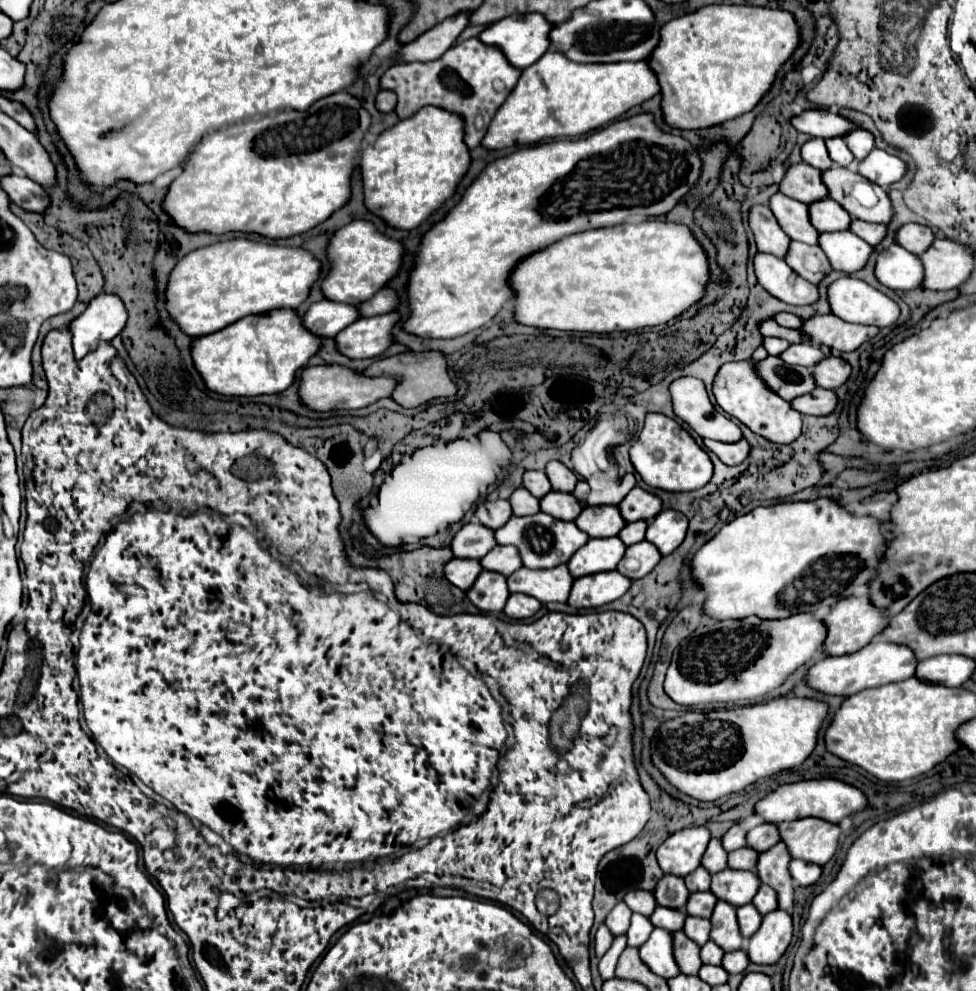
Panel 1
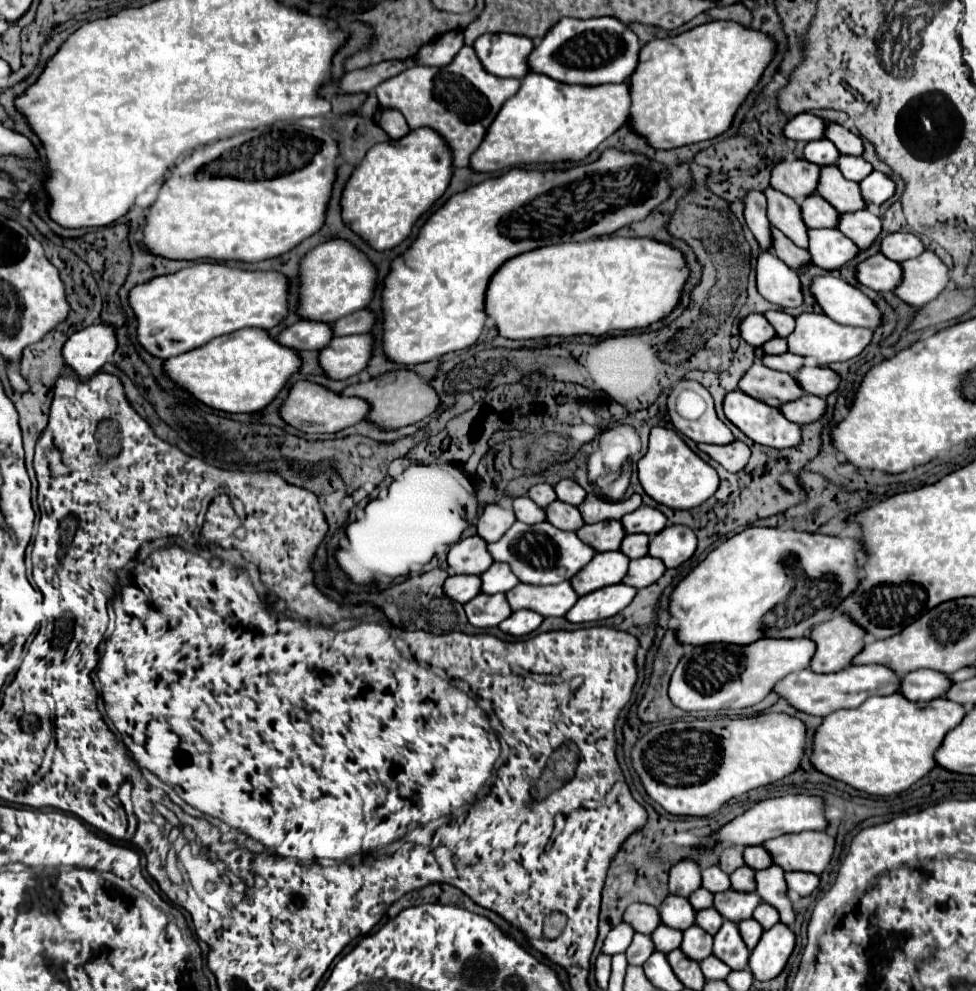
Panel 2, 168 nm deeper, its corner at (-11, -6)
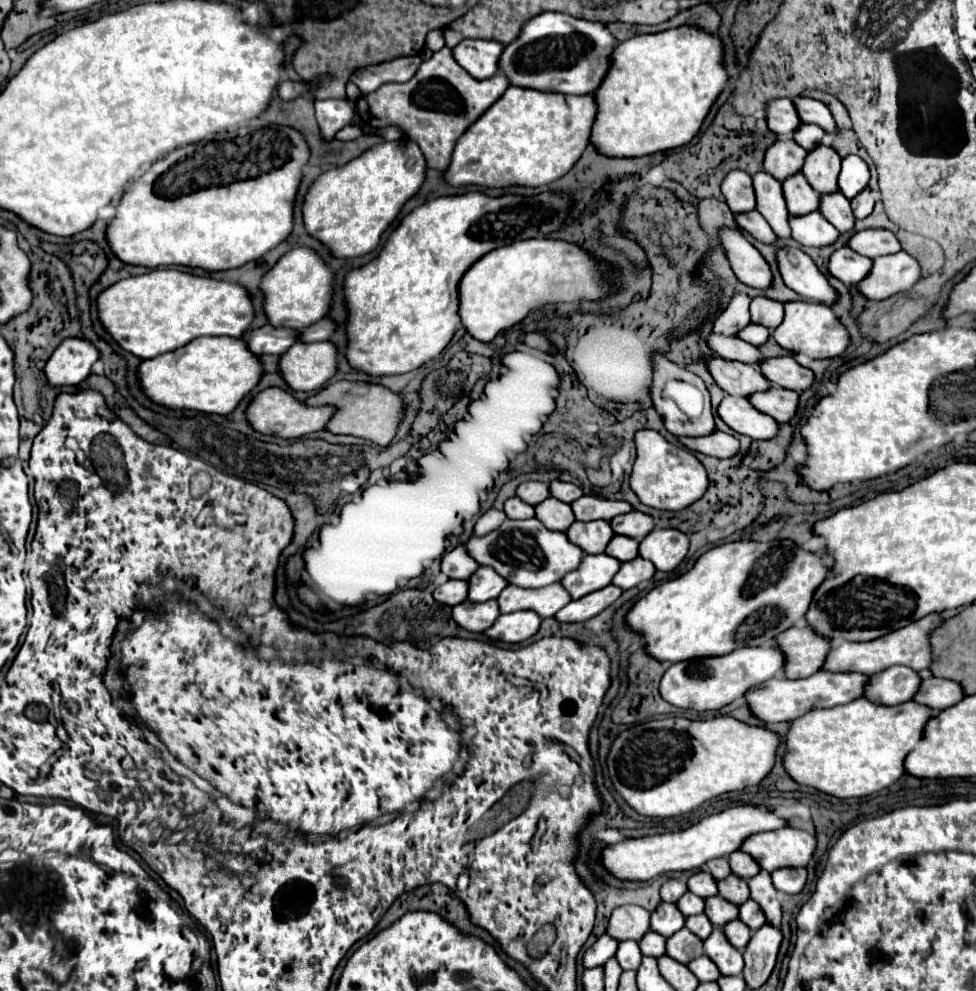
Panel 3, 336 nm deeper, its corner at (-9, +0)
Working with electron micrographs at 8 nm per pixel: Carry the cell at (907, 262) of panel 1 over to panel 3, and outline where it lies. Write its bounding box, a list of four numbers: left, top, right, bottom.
[828,247,872,285]

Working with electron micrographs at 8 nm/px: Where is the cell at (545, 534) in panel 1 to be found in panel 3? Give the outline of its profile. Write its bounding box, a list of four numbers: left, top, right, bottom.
[466,517,584,587]

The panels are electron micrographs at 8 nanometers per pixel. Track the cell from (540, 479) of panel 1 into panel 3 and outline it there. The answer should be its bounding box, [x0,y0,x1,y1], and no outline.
[516,481,550,505]

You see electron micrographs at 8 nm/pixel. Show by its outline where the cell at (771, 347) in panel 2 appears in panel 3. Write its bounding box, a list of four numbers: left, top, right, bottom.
[738,325,770,347]

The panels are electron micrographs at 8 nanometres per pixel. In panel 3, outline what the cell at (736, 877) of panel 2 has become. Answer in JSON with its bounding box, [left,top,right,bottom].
[718,875,750,905]

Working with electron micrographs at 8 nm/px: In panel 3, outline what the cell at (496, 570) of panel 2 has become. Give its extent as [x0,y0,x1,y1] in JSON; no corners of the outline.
[468,567,508,603]

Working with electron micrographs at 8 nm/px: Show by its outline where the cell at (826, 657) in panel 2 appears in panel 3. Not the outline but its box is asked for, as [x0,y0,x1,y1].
[778,625,832,679]

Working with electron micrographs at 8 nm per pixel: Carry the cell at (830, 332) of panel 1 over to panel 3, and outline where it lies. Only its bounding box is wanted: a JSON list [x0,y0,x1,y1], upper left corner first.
[772,301,852,359]

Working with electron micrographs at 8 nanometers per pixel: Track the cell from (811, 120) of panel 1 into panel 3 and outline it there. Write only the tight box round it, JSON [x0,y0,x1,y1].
[768,99,802,135]

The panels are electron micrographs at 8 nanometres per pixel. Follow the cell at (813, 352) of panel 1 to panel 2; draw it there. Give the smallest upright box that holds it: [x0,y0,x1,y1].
[760,353,804,375]

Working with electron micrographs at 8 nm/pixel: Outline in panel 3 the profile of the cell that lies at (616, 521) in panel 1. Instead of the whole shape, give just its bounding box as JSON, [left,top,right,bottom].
[566,519,614,555]

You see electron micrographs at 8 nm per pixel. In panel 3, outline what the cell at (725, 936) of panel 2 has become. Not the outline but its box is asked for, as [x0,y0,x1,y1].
[704,927,744,975]

